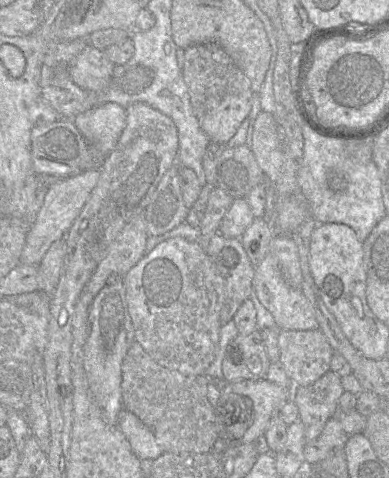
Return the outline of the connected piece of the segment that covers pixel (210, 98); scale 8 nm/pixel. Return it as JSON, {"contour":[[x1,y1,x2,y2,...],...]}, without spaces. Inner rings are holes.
{"contour":[[215,43,191,45,184,50,184,58,182,75,199,125,211,142,224,146,251,111,253,91,250,82,229,55]]}

